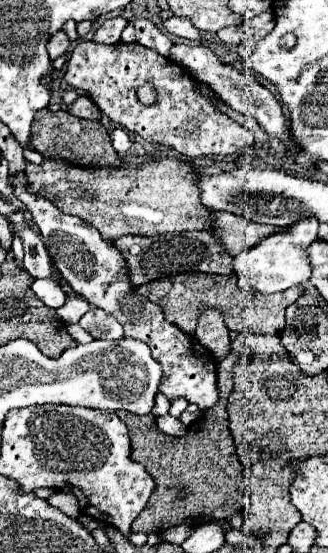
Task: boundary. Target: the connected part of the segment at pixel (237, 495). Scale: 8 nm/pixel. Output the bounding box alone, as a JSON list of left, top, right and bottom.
[117,355,249,535]

